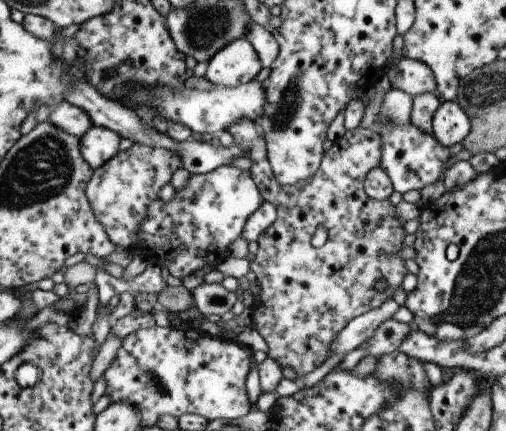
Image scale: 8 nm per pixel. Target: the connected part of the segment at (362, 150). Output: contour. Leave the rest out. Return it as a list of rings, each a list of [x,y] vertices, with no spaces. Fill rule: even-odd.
[[[242,119],[226,131],[242,149],[244,156],[252,161],[250,178],[257,186],[262,200],[270,203],[276,213],[274,223],[256,239],[258,250],[249,263],[256,285],[261,289],[254,297],[249,328],[258,332],[264,340],[268,348],[267,357],[274,359],[281,371],[289,368],[297,377],[301,377],[320,367],[329,357],[328,347],[332,347],[330,341],[334,341],[334,337],[354,317],[377,309],[382,303],[386,303],[386,299],[392,299],[393,291],[401,287],[402,279],[408,273],[403,264],[404,259],[398,257],[398,251],[404,247],[404,221],[397,221],[395,207],[388,200],[369,199],[363,191],[366,173],[380,164],[380,139],[370,128],[357,126],[346,131],[342,137],[332,142],[328,151],[323,151],[318,171],[308,179],[308,183],[304,181],[304,184],[280,187],[273,181],[272,171],[266,161],[265,140],[255,124]],[[320,224],[326,229],[326,239],[322,245],[312,245],[314,235],[320,233]],[[378,280],[386,283],[383,292],[377,292],[374,288]]]

